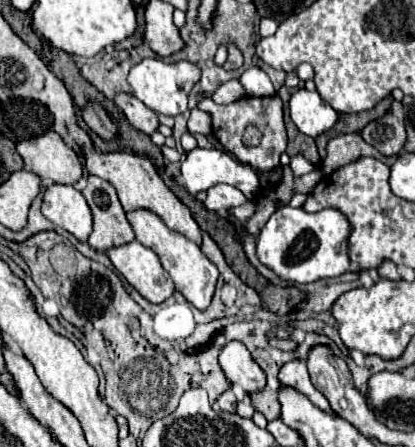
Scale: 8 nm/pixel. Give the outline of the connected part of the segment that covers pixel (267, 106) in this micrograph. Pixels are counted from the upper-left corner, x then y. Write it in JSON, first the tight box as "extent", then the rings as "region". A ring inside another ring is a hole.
{"extent":[198,98,286,170],"region":[[[242,98],[242,100],[238,100],[234,104],[226,104],[226,106],[214,104],[210,100],[210,102],[198,104],[198,108],[212,116],[214,136],[240,162],[246,162],[248,166],[252,166],[256,170],[272,170],[280,164],[280,154],[286,150],[286,130],[284,130],[284,122],[282,122],[282,100],[280,98]],[[250,124],[254,124],[262,132],[262,142],[258,148],[246,148],[242,144],[242,134],[244,134],[246,126],[250,126]]]}

